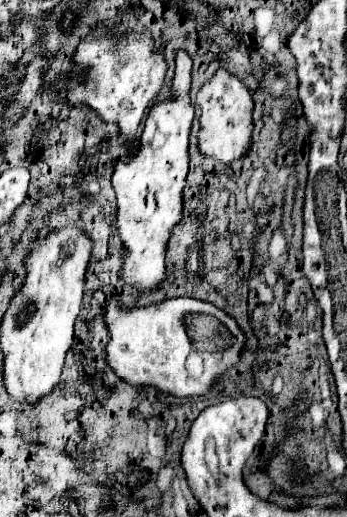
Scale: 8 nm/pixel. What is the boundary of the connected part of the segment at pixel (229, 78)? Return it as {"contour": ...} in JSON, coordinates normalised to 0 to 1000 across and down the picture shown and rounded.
{"contour":[[[628,133],[611,153],[599,153],[571,184],[565,184],[565,207],[576,219],[576,253],[571,253],[571,288],[582,304],[622,308],[646,319],[709,304],[720,296],[726,277],[726,219],[732,219],[732,191],[720,172],[669,141],[651,133]]]}

